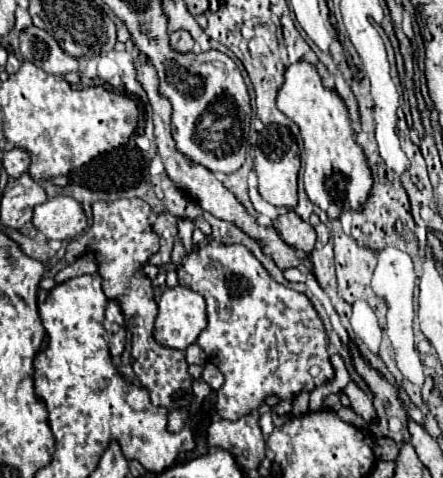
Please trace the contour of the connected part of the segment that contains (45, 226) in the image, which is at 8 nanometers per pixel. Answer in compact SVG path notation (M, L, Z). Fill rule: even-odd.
M57 196L57 198L51 198L39 206L33 208L33 226L45 234L47 240L71 240L75 238L77 234L81 234L87 226L87 216L81 208L81 204L71 198L71 196Z

